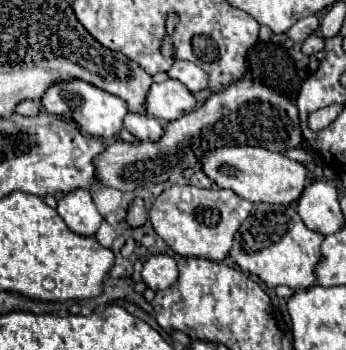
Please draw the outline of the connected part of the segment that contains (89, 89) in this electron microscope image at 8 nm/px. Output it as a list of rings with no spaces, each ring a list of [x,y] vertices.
[[[78,78],[60,80],[52,86],[48,86],[48,90],[40,98],[40,106],[50,114],[56,114],[62,118],[72,118],[84,132],[88,132],[96,138],[102,138],[102,140],[110,140],[114,136],[118,136],[124,114],[128,112],[124,100],[120,100],[114,94],[104,92],[102,88],[98,88],[86,80],[78,80]]]

